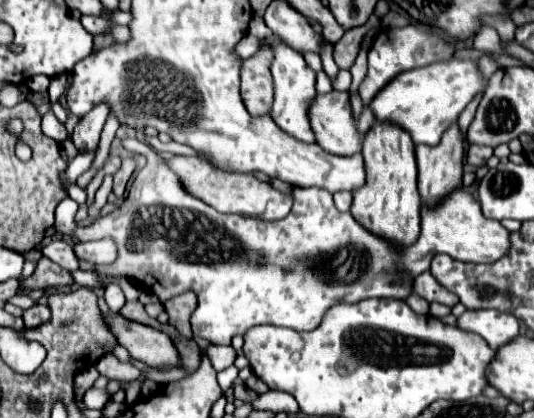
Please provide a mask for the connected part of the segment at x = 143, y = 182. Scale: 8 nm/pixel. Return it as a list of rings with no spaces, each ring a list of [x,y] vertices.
[[[124,139],[122,145],[128,151],[144,153],[144,157],[148,157],[148,169],[140,169],[136,173],[132,191],[128,191],[124,203],[94,225],[94,239],[110,235],[120,251],[116,263],[102,265],[98,271],[130,277],[154,291],[162,301],[168,301],[188,289],[194,291],[198,295],[198,307],[192,315],[192,331],[216,345],[226,345],[234,335],[244,335],[256,325],[312,331],[320,325],[324,313],[338,303],[358,303],[370,297],[406,299],[412,293],[410,281],[416,279],[420,271],[428,269],[432,255],[436,253],[446,253],[466,263],[494,263],[510,251],[510,231],[506,231],[498,221],[486,219],[480,211],[480,203],[462,189],[456,191],[456,195],[452,195],[440,211],[432,211],[432,215],[428,215],[428,211],[422,209],[420,237],[410,247],[404,247],[388,243],[364,229],[356,219],[352,219],[350,210],[340,213],[332,203],[332,195],[318,187],[296,187],[294,207],[290,215],[280,221],[218,213],[204,201],[190,195],[182,185],[182,179],[168,167],[166,159],[160,157],[148,143]]]

